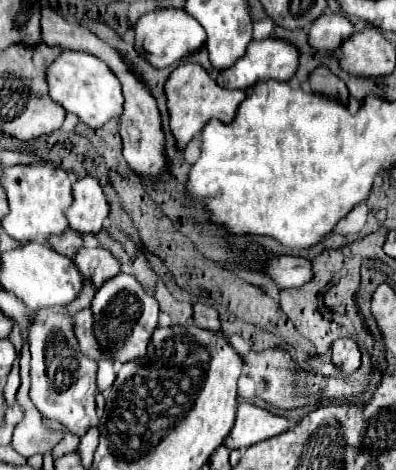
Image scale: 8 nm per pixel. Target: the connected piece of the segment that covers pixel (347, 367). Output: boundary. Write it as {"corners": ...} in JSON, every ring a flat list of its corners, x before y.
{"corners":[[341,338,341,340,333,342,331,350,333,350,333,362,345,374,351,374,351,372,355,372,361,366,361,350,359,350,357,340]]}

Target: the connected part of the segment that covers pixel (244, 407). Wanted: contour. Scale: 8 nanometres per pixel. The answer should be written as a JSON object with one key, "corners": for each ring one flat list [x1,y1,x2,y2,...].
{"corners":[[241,402,237,406,237,418,231,432,225,438,227,448,245,450,257,442,279,436,289,430,289,420,283,416,275,416,265,408,259,408,249,402]]}

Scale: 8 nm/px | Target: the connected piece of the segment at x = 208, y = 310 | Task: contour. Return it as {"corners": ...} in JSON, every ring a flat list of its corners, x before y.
{"corners":[[195,304,195,324,199,328,211,330,211,332,219,332,221,330,221,320,219,320,219,312,213,306,205,306,205,304]]}

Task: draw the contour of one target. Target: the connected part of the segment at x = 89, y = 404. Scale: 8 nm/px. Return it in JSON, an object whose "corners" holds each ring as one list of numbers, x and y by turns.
{"corners":[[65,310,49,314,45,322,31,320,27,328,27,344,31,352,31,402,51,420,61,422,69,432,83,436,91,426,99,426,95,412,97,392,97,360,79,350,73,316]]}

